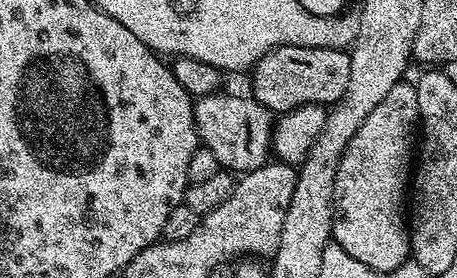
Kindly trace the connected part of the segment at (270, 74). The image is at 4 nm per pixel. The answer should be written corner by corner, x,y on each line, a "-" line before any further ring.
281,45
256,62
251,70
251,95
270,112
280,115
301,105
335,105
343,97
351,79
348,50

